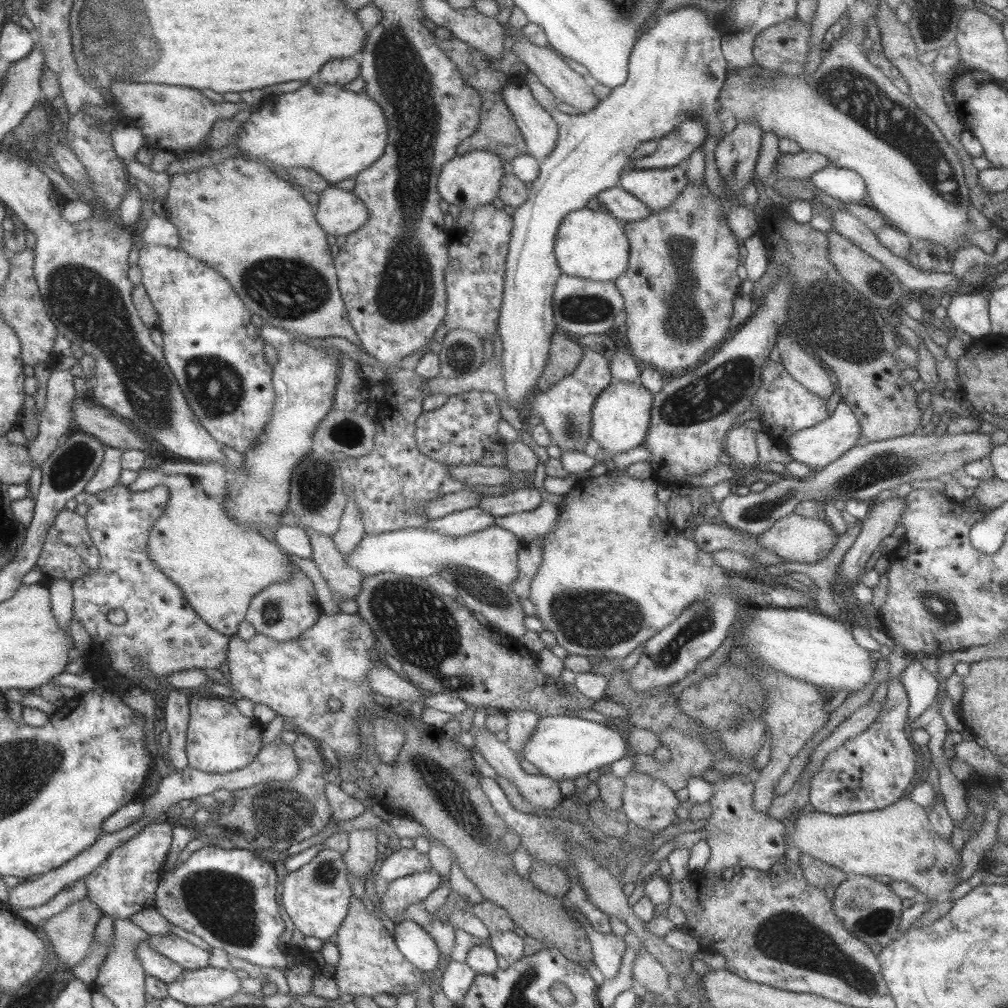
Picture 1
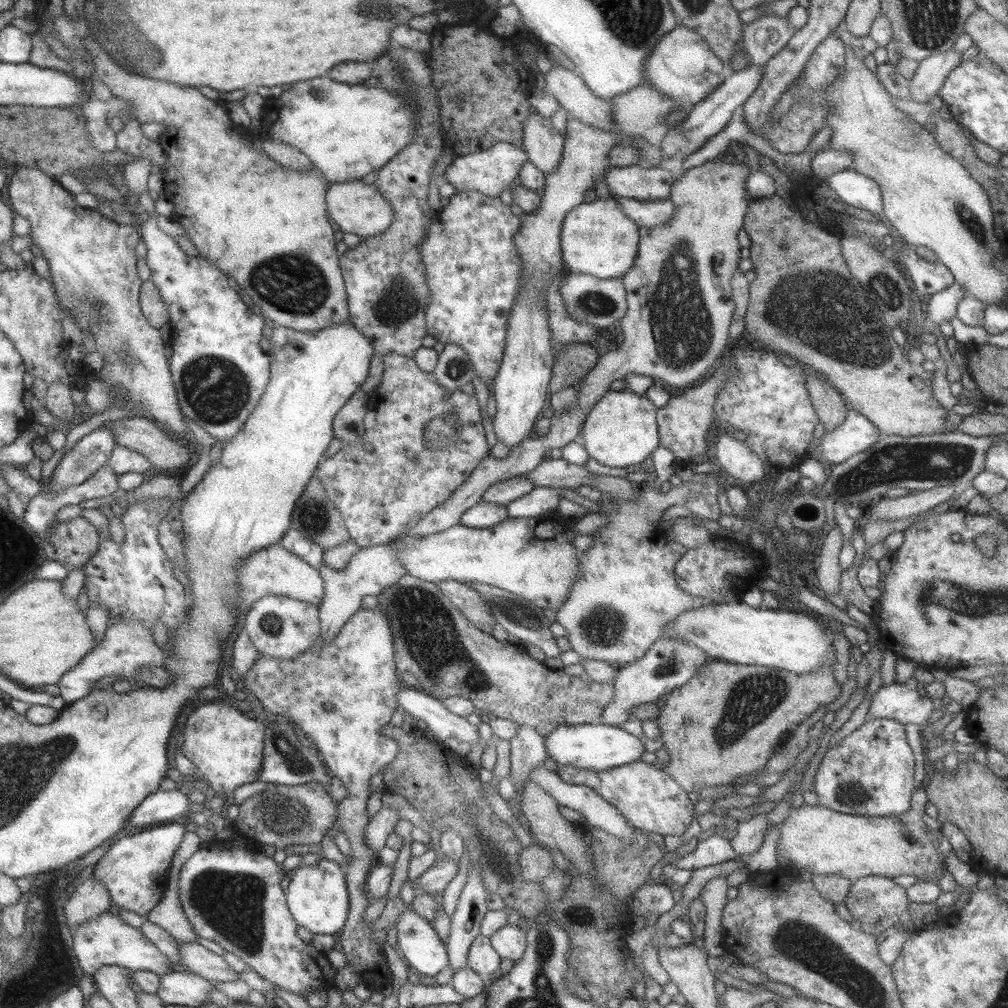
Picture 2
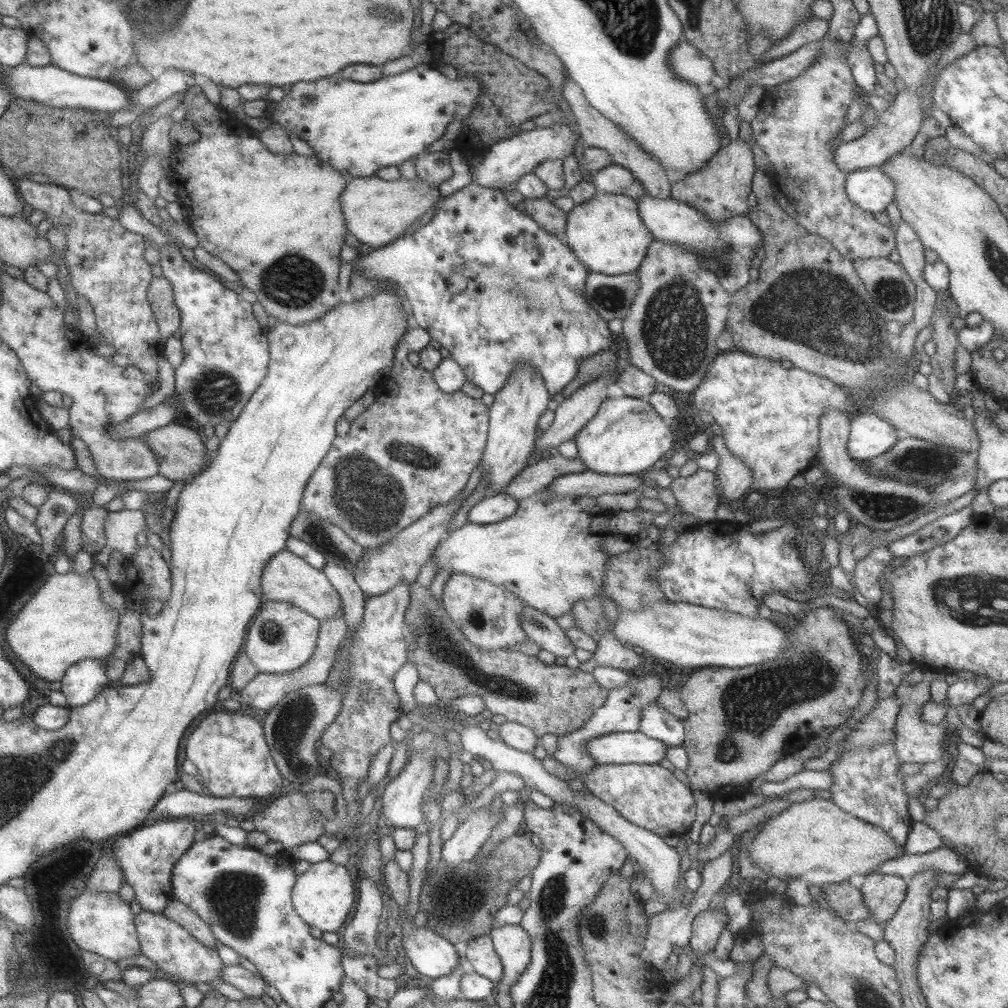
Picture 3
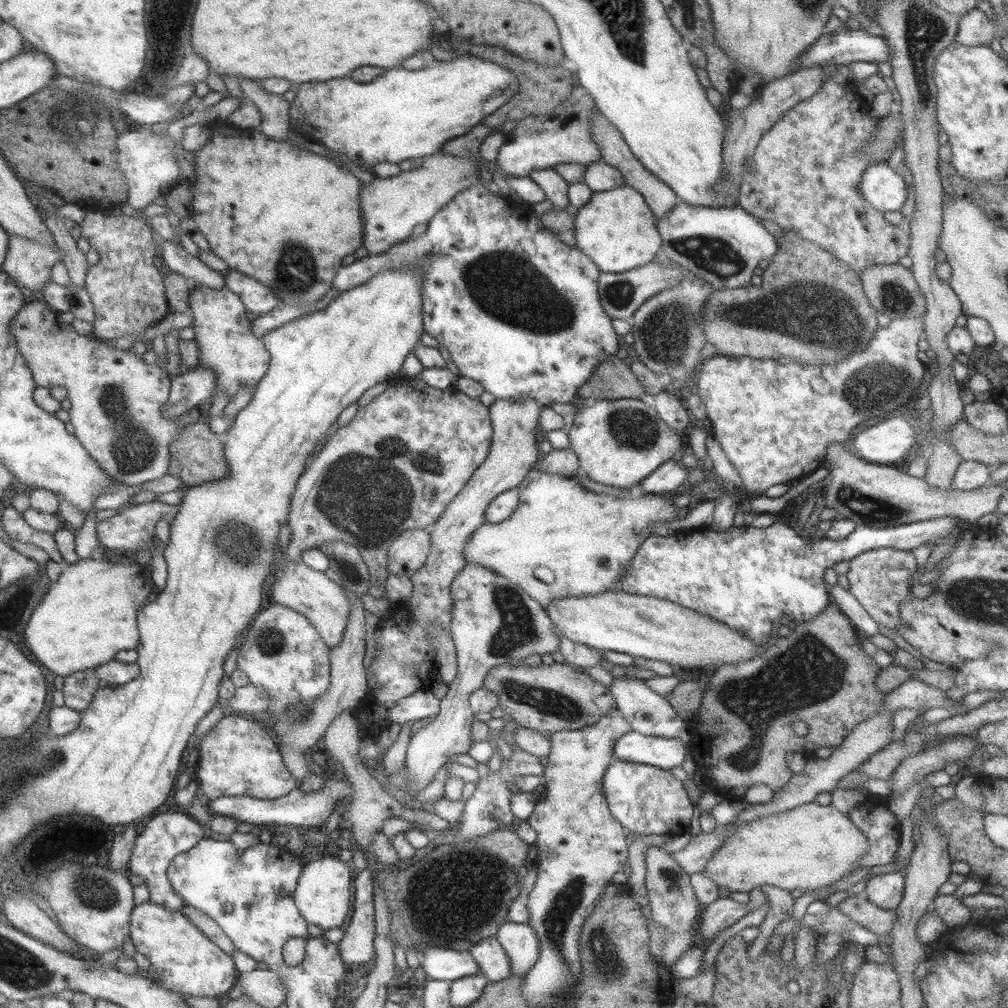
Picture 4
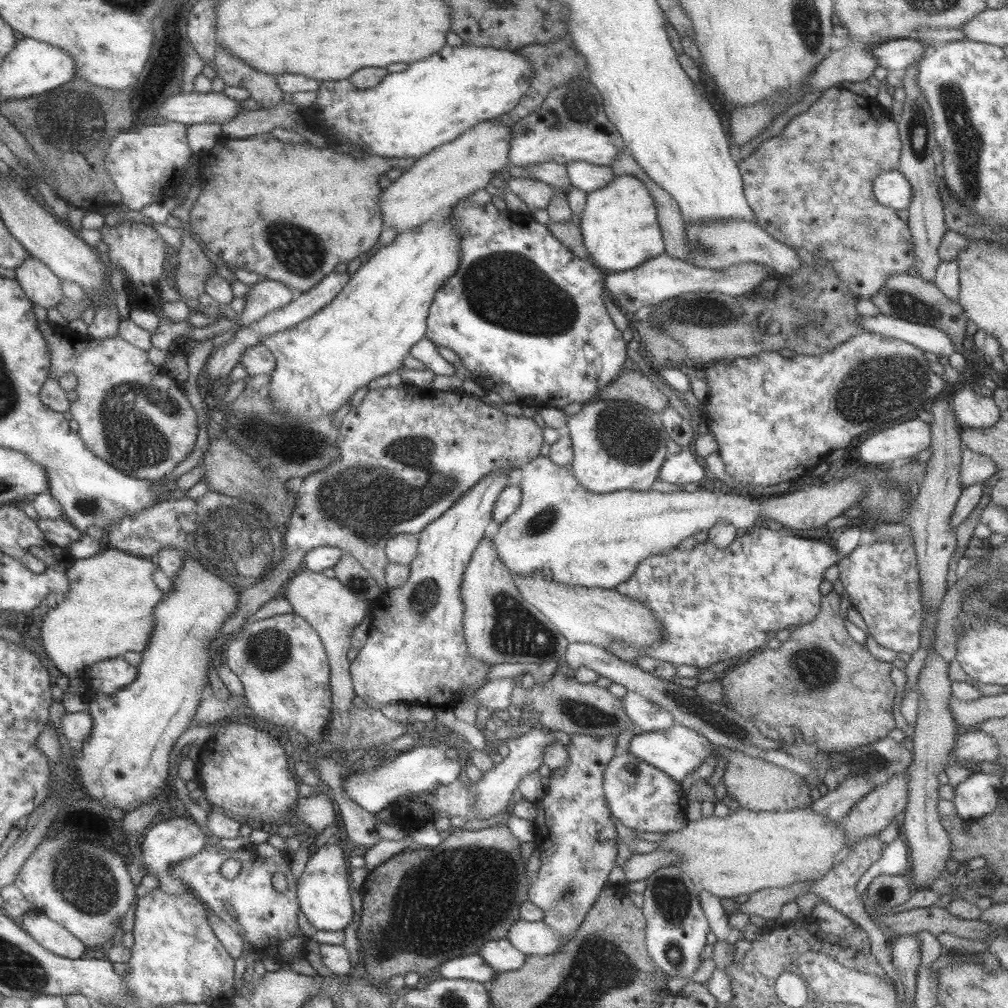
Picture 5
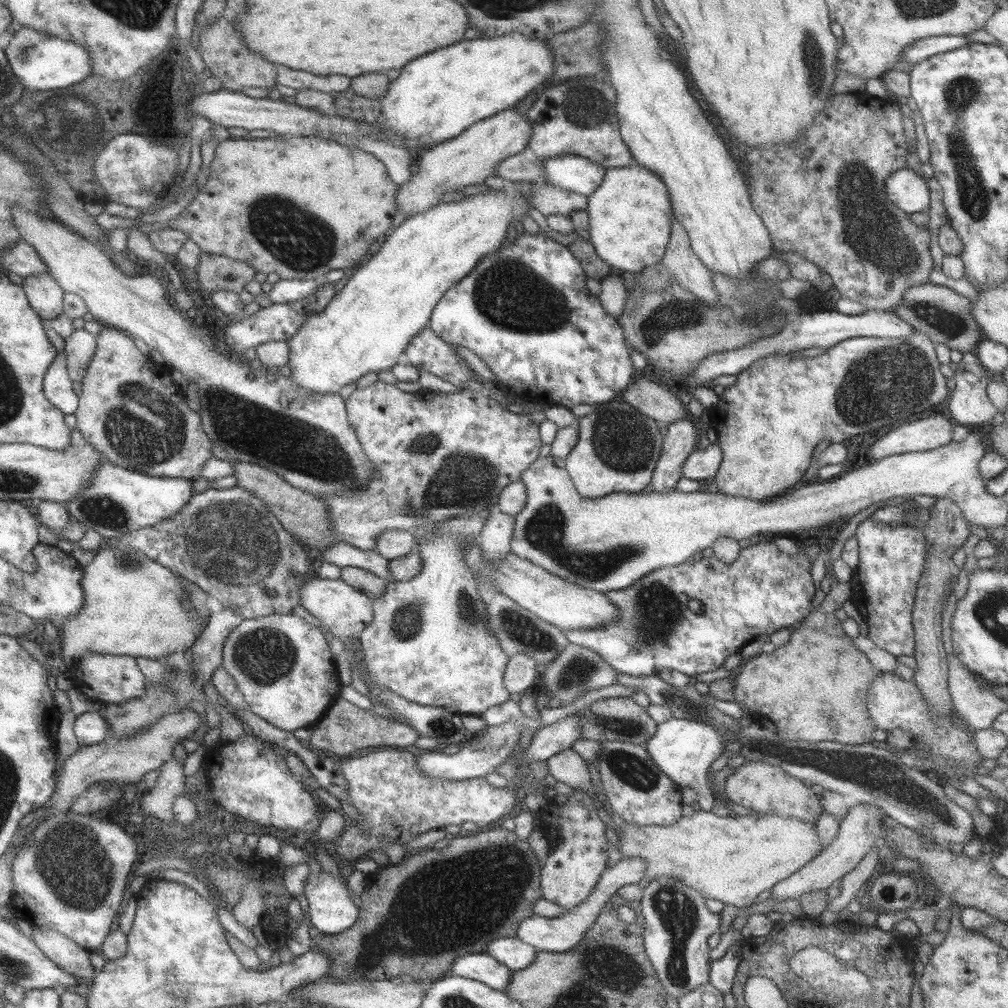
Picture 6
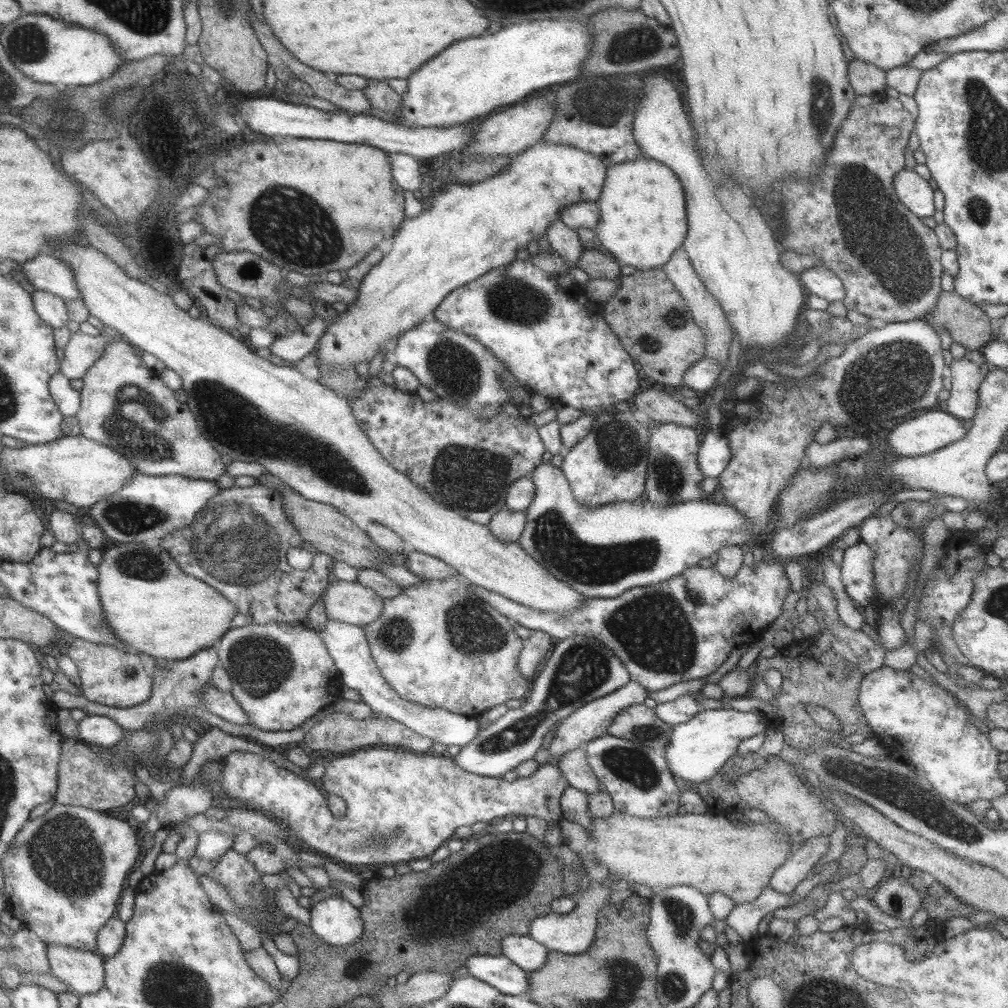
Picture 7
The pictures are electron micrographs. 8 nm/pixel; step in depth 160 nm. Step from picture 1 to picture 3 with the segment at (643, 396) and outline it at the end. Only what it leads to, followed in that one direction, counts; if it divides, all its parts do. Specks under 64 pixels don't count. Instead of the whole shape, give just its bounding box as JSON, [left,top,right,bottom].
[574,396,676,475]

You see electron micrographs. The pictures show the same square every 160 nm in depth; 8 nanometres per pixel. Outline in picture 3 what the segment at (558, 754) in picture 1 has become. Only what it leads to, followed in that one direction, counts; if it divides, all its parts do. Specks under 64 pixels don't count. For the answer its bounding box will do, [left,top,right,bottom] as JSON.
[586,732,667,765]

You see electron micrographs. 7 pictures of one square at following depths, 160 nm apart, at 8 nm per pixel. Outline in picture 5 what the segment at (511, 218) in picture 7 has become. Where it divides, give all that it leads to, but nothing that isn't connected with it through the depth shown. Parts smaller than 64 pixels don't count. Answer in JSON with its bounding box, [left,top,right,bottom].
[260,160,614,421]

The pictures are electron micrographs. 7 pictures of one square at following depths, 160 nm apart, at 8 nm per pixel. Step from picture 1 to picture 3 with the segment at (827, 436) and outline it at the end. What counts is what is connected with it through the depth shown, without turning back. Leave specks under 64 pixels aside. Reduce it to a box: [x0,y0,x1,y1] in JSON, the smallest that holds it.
[846,410,897,462]

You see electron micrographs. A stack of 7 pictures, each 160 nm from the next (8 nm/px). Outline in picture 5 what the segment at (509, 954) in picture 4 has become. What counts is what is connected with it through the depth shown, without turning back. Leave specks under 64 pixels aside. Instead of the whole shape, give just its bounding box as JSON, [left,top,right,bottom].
[505,919,563,956]

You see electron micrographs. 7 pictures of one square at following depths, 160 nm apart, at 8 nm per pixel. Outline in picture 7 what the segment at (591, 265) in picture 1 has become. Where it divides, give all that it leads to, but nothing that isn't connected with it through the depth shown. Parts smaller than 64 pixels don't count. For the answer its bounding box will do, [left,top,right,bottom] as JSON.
[594,156,686,270]

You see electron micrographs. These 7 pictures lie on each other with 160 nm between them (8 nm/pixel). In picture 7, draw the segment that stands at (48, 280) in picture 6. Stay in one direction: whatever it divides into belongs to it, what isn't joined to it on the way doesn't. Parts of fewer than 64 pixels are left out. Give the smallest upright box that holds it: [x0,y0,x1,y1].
[31,290,69,328]

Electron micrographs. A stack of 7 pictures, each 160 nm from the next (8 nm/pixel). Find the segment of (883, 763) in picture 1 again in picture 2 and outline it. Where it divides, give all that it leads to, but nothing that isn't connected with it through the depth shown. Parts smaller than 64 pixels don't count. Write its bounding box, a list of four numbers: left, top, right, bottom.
[813,718,915,816]

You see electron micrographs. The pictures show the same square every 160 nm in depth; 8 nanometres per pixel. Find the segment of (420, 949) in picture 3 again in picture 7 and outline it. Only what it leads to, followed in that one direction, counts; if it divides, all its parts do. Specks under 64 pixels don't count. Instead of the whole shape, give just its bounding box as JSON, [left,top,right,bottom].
[465,956,528,996]

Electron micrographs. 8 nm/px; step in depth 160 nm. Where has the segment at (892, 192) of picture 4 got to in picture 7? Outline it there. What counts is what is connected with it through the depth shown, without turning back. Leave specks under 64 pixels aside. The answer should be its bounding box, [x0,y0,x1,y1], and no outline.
[892,167,933,218]

